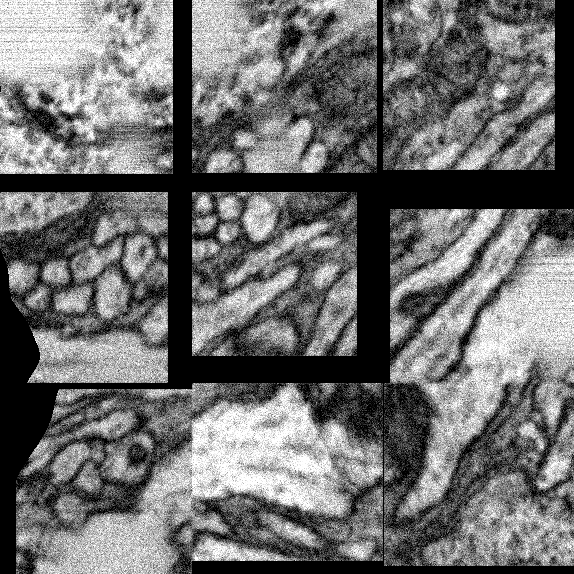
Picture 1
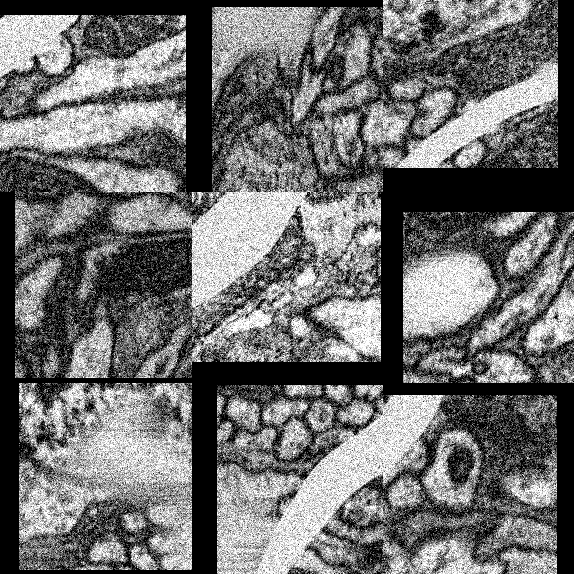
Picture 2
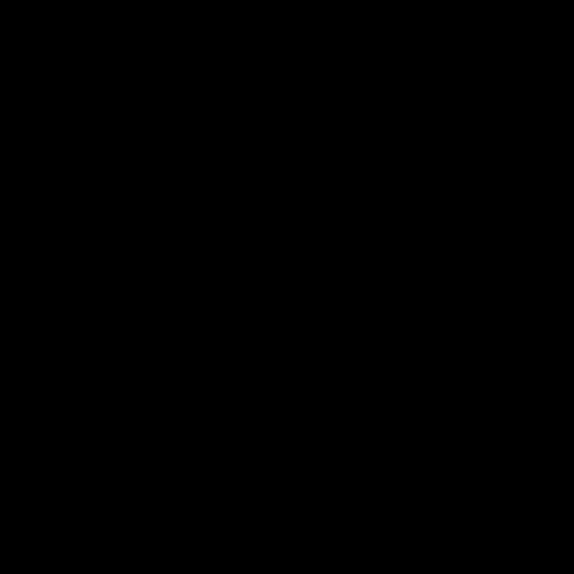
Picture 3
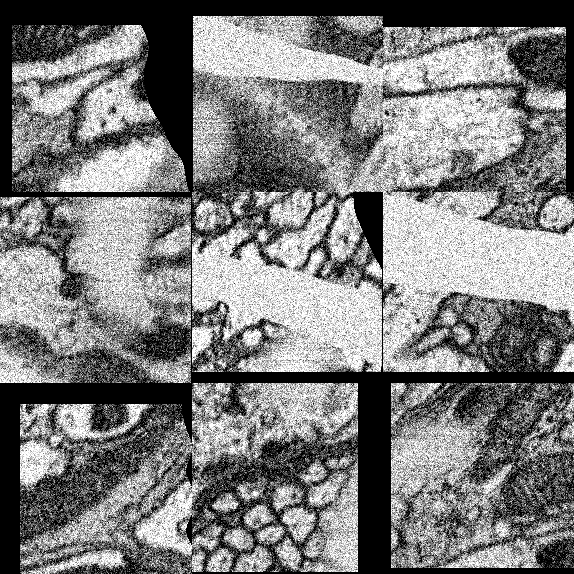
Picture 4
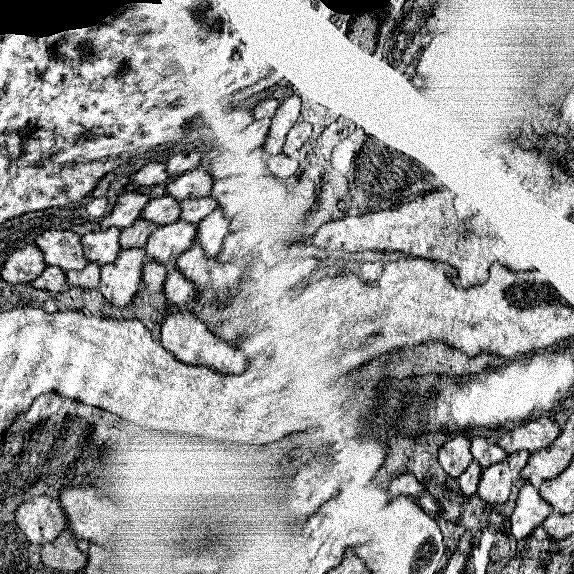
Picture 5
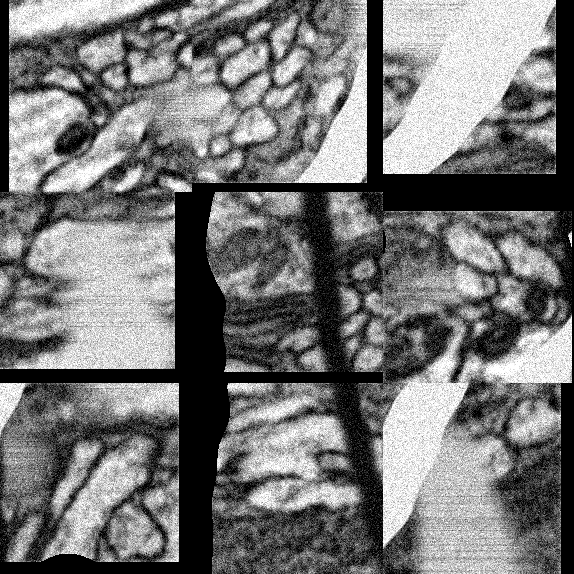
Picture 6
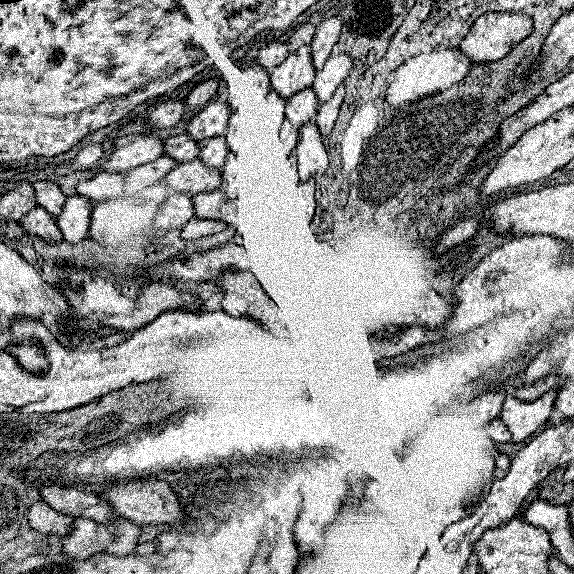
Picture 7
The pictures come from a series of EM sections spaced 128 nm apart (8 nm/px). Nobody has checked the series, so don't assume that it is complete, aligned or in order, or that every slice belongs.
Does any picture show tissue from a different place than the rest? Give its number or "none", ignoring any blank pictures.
none

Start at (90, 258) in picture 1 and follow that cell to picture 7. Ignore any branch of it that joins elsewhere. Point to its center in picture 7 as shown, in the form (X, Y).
(106, 186)

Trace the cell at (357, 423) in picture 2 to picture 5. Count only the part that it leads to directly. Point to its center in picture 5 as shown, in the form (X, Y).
(165, 243)

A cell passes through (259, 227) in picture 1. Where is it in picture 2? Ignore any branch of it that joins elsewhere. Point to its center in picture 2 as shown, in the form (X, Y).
(54, 52)

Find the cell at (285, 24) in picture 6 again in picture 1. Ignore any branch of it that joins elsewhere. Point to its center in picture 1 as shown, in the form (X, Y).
(297, 139)

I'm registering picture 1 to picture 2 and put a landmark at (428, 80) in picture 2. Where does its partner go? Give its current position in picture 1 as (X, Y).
(304, 98)

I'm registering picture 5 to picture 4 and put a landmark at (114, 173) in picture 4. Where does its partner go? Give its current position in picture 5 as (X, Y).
(559, 375)

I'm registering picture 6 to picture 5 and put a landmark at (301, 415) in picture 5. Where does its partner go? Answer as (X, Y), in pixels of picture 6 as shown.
(490, 155)

